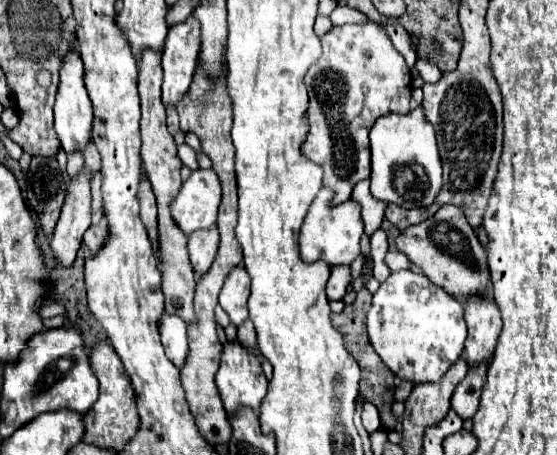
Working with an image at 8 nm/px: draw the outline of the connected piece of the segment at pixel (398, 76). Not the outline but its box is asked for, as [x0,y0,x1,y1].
[302,22,412,204]

